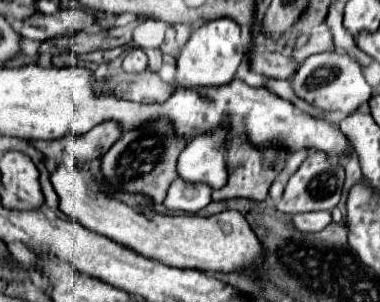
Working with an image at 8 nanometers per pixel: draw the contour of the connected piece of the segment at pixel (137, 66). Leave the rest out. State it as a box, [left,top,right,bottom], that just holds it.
[123,48,147,72]

